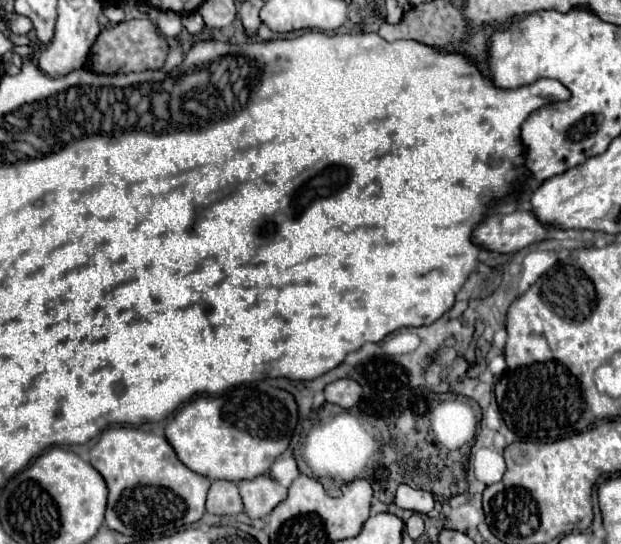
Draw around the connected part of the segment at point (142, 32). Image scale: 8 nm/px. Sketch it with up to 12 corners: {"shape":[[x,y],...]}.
{"shape":[[143,17],[103,29],[87,67],[101,75],[161,69],[169,53]]}

